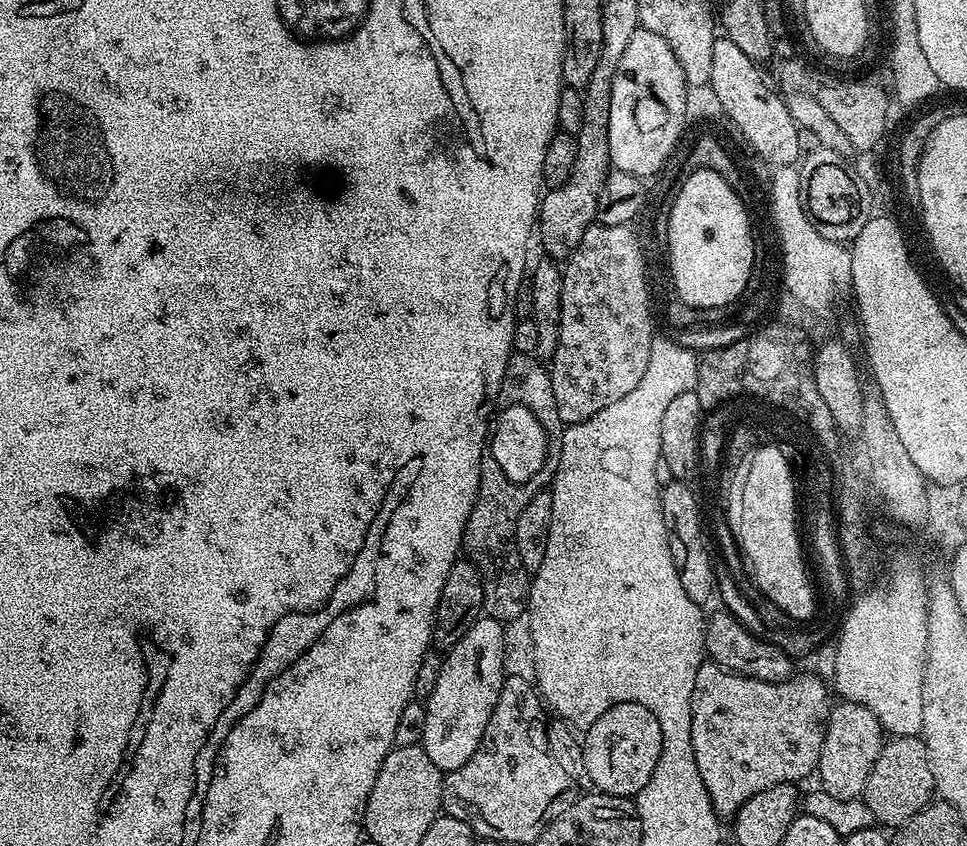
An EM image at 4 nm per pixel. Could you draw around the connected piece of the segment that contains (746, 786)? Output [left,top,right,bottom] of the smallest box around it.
[690,662,830,817]

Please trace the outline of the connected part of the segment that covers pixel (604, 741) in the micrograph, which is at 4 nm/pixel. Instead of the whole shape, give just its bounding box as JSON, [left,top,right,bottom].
[583,702,662,798]

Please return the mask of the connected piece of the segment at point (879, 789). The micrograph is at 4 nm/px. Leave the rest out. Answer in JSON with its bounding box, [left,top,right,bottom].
[863,736,936,826]

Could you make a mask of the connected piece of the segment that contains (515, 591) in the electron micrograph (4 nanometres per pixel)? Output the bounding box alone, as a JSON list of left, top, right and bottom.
[462,454,546,622]

